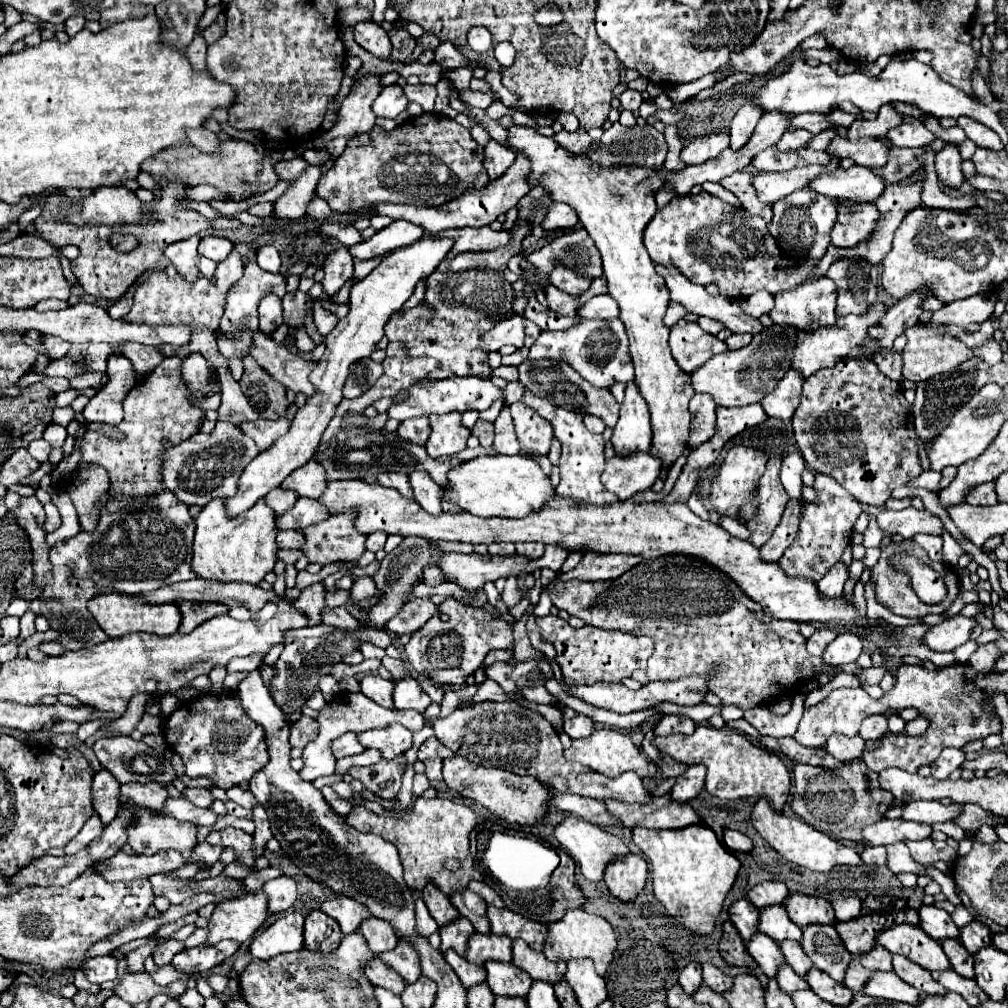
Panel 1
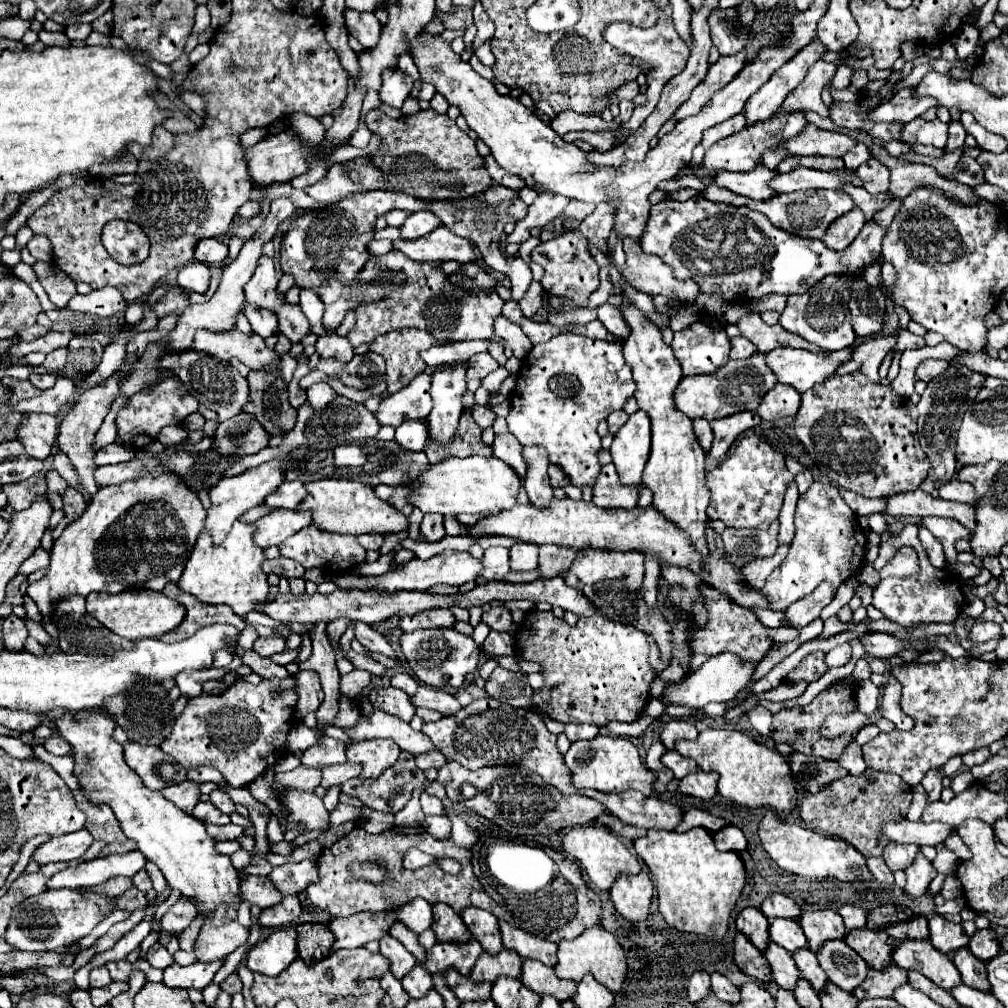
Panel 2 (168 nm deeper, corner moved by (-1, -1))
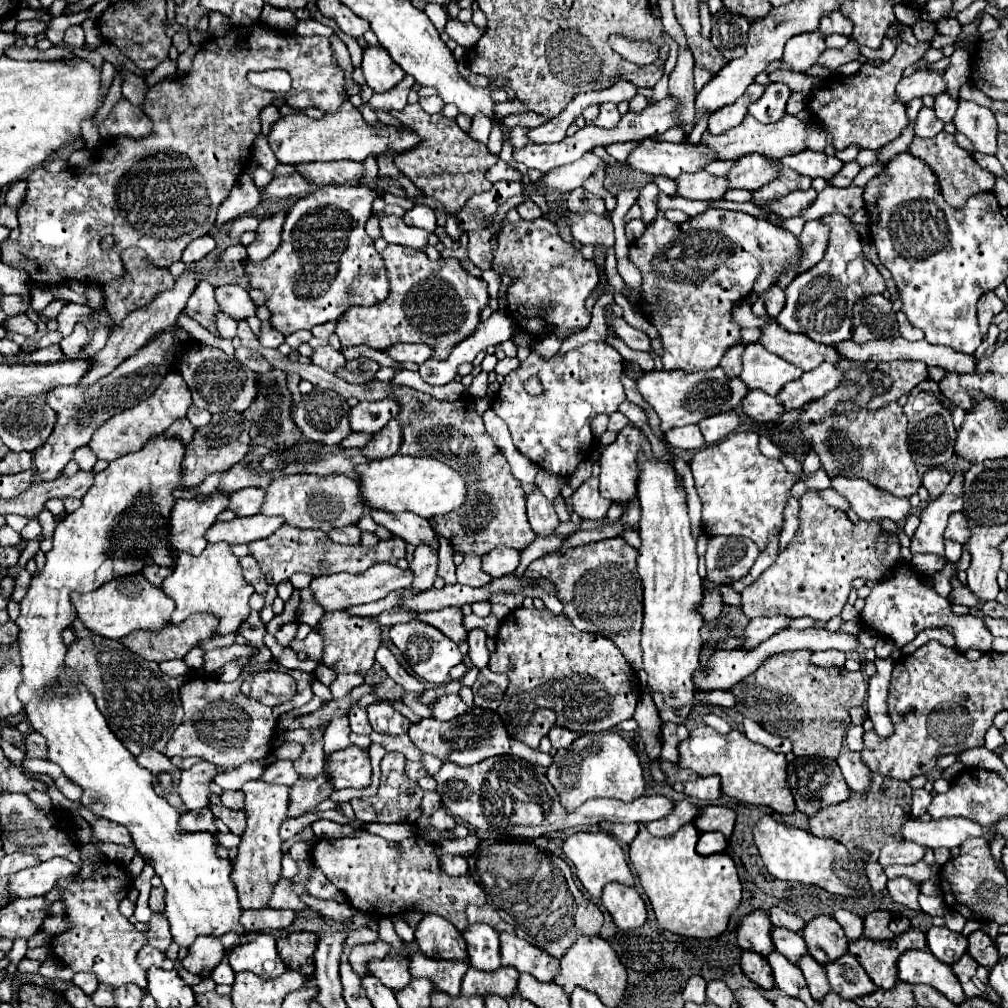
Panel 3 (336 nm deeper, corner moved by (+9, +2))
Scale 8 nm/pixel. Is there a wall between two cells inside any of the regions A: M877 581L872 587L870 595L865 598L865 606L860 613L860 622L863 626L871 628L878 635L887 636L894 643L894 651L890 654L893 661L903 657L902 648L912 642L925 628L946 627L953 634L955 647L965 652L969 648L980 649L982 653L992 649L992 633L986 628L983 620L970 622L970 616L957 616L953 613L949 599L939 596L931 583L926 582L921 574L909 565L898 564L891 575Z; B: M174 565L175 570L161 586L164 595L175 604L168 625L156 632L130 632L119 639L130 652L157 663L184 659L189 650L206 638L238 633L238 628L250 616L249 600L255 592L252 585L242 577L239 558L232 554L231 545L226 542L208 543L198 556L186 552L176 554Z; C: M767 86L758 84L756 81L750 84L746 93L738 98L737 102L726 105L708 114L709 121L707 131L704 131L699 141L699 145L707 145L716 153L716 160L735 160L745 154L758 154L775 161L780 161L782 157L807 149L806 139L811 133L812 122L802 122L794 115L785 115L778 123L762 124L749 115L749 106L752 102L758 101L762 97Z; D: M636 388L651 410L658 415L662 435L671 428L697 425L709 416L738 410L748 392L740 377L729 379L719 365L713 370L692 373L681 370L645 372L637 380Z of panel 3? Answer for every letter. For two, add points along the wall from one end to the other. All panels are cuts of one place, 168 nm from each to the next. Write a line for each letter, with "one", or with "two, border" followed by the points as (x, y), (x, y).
A: one
B: two, border (168, 625), (180, 623), (193, 613), (205, 612), (217, 620), (213, 629), (215, 634)
C: two, border (748, 115), (738, 125), (720, 134), (707, 131)
D: one

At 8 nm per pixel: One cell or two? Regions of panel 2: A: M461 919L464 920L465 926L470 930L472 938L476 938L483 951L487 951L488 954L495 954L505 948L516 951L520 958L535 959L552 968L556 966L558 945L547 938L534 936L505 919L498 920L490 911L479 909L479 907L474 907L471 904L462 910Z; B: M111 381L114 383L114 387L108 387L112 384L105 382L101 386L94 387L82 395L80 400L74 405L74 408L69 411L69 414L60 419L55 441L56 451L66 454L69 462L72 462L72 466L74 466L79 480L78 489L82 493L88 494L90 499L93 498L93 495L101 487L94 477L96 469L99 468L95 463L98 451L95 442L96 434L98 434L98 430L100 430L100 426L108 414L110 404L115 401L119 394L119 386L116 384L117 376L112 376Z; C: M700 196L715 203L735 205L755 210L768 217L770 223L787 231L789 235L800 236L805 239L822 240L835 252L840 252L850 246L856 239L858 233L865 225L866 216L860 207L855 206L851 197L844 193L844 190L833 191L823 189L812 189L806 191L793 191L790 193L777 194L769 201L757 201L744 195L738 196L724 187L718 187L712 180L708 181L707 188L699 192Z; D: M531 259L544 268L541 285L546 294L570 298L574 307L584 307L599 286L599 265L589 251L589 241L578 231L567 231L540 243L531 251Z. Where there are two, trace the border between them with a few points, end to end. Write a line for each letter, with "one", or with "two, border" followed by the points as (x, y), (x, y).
A: two, border (498, 920), (497, 925), (503, 947)
B: one
C: two, border (855, 206), (839, 216), (825, 230), (822, 239)
D: one

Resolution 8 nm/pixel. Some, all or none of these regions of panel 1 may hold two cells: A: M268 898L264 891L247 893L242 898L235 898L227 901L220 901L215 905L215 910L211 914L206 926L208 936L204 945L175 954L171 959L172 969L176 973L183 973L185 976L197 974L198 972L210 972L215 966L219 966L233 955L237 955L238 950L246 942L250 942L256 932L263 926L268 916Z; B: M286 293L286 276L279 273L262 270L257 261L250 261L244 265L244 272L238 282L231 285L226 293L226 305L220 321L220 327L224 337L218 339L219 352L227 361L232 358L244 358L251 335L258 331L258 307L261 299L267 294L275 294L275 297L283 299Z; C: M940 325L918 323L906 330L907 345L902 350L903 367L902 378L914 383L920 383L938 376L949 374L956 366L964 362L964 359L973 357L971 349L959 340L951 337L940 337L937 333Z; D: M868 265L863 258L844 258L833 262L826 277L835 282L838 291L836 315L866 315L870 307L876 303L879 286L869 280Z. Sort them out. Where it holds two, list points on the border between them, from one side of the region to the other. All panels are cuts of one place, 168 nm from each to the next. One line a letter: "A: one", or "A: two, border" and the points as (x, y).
A: two, border (203, 945), (213, 945), (221, 940), (234, 940), (241, 945)
B: one
C: one
D: one

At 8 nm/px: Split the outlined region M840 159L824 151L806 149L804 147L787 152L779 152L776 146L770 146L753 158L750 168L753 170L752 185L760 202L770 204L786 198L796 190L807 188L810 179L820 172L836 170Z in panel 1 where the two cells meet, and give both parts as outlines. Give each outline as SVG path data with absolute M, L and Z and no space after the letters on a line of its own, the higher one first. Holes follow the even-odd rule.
M770 146L753 158L750 168L753 172L782 172L809 165L824 167L830 165L830 162L831 155L824 151L802 147L797 150L779 152L776 146Z
M831 155L831 162L828 166L809 165L795 167L792 170L782 172L753 172L752 185L760 202L770 204L786 198L796 190L807 188L810 179L815 178L820 172L836 170L839 167L840 159Z

